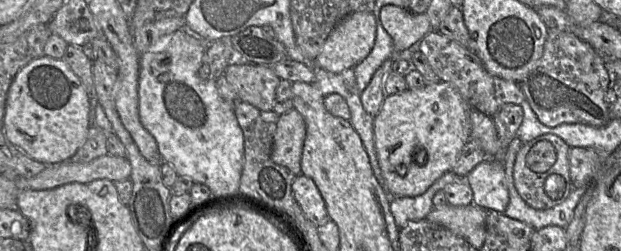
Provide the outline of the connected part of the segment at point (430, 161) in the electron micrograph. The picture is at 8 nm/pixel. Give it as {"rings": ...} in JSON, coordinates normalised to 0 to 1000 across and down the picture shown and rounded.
{"rings":[[[713,323],[620,386],[610,450],[602,466],[602,570],[615,697],[633,785],[678,777],[715,689],[726,681],[741,602],[757,554],[755,434],[742,378]]]}

